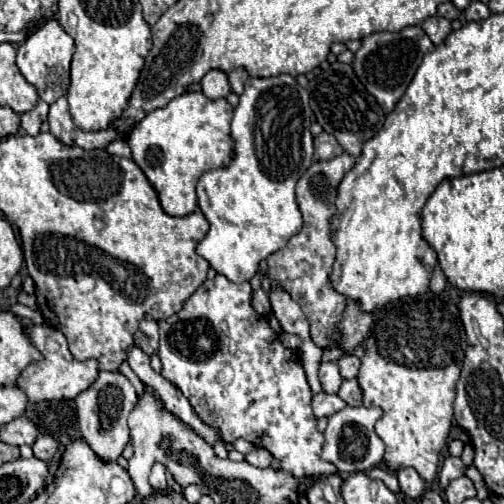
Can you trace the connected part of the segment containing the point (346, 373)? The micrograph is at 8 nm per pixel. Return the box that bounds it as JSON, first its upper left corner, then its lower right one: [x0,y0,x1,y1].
[337,356,361,380]

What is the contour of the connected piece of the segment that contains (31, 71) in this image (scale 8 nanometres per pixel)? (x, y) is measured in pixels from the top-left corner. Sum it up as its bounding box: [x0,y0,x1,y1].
[17,20,75,104]

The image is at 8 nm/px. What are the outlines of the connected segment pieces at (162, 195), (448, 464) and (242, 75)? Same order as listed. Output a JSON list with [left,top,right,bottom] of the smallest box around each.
[[127,92,233,216],[439,456,465,488],[229,68,249,96]]

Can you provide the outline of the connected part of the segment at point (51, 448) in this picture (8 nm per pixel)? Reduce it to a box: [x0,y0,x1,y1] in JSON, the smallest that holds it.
[33,436,59,460]

